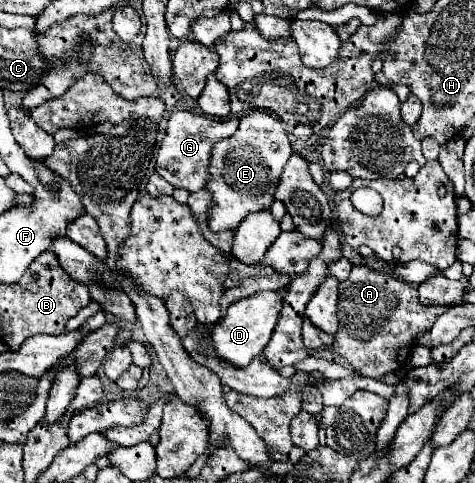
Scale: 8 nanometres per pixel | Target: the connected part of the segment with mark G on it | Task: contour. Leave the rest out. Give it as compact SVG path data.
M172 112L168 124L166 124L166 136L160 144L158 158L156 158L156 172L168 180L174 188L186 188L190 192L196 192L206 186L208 180L208 168L210 168L210 152L216 142L230 138L238 128L240 118L208 118L202 114L192 112Z

